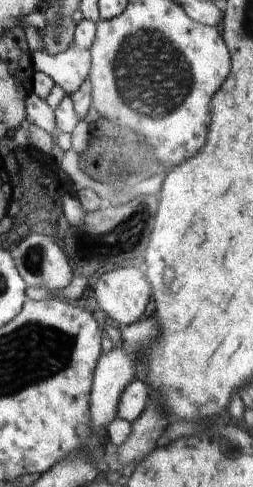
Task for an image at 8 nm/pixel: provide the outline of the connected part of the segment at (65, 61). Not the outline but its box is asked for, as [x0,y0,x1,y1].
[32,20,96,96]

